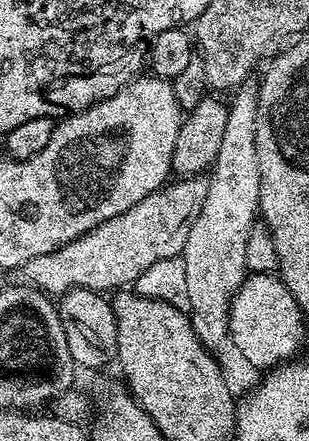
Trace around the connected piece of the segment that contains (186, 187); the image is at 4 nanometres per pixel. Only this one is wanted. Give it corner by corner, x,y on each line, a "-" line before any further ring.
183,177
175,182
179,183
171,181
157,188
153,193
149,193
149,197
137,201
133,209
125,209
125,213
97,225
89,233
61,245
53,253
33,257
21,268
21,274
27,278
24,280
48,297
58,297
73,287
111,293
116,289
130,288
135,279
141,277
141,273
145,273
145,269
149,269
149,265
153,265
156,261
180,258
189,231
205,202
208,180
203,177

